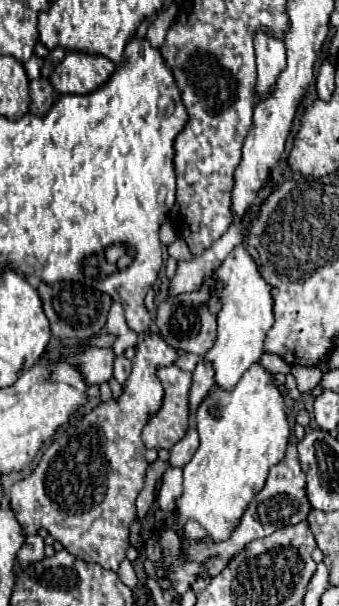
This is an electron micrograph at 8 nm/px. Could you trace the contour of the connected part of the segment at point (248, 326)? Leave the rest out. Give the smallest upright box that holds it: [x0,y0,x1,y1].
[204,244,274,390]

